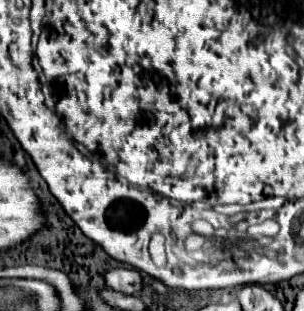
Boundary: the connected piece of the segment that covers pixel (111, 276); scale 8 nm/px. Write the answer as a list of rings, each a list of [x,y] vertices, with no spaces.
[[[125,267],[109,269],[107,273],[103,273],[103,279],[109,289],[115,289],[127,295],[135,295],[141,289],[141,277],[133,269],[125,269]]]

